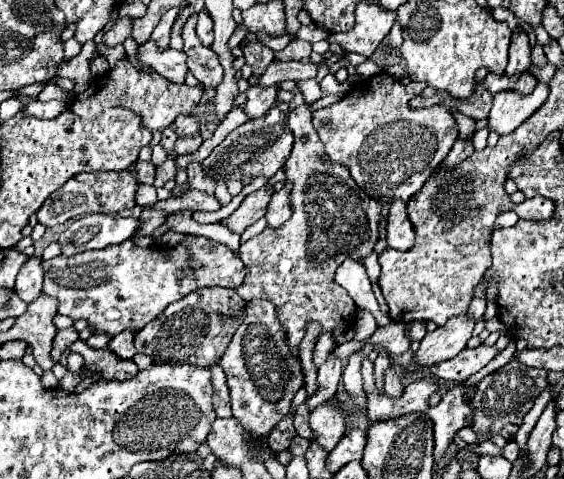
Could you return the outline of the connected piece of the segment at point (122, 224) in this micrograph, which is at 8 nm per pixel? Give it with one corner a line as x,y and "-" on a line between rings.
91,214
75,220
61,236
59,244
65,256
75,256
87,250
103,250
113,244
121,244
137,234
141,218
121,218
107,214

